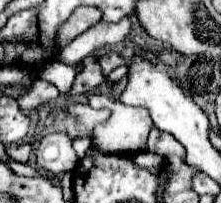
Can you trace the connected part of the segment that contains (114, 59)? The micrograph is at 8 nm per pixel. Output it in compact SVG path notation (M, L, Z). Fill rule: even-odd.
M106 52L104 56L100 56L100 66L102 66L102 70L104 70L106 76L108 76L116 66L120 66L120 64L126 64L126 62L124 62L124 58L122 58L118 52Z

